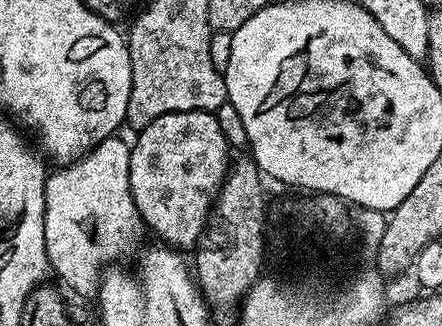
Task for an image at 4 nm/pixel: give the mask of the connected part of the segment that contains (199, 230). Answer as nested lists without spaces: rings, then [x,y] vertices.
[[[207,110],[174,112],[158,116],[158,120],[154,120],[146,129],[139,131],[135,135],[136,142],[131,143],[129,188],[133,202],[143,225],[147,229],[152,229],[160,237],[157,239],[169,247],[184,248],[180,246],[192,245],[195,247],[209,229],[216,198],[220,195],[230,165],[228,138],[216,117],[215,113]]]

